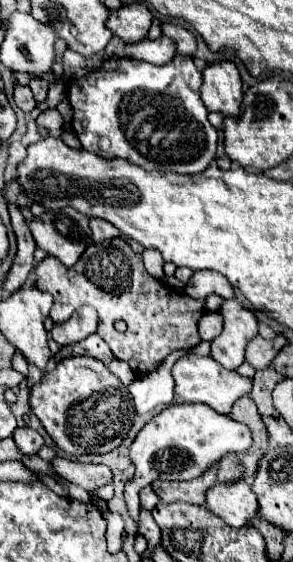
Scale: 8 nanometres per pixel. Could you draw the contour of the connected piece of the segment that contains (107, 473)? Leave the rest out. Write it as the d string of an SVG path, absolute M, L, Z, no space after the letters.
M56 457L52 461L52 465L58 475L80 485L88 493L112 483L112 471L106 465L84 465L84 463L74 463L74 461L68 461L62 457Z

